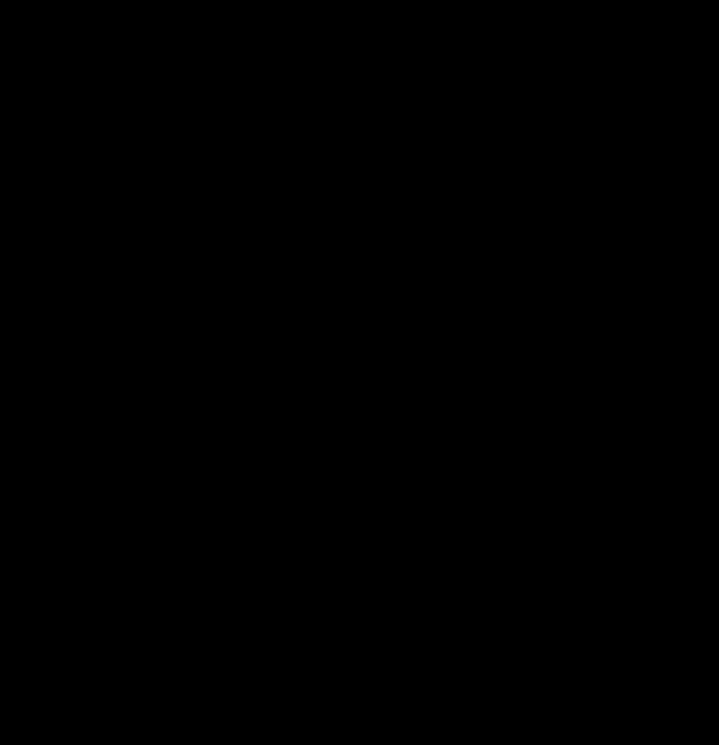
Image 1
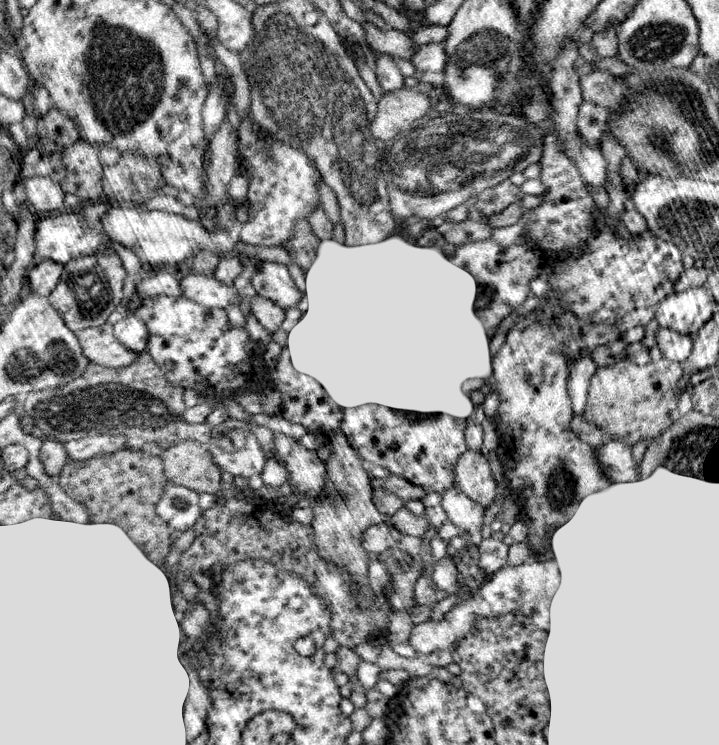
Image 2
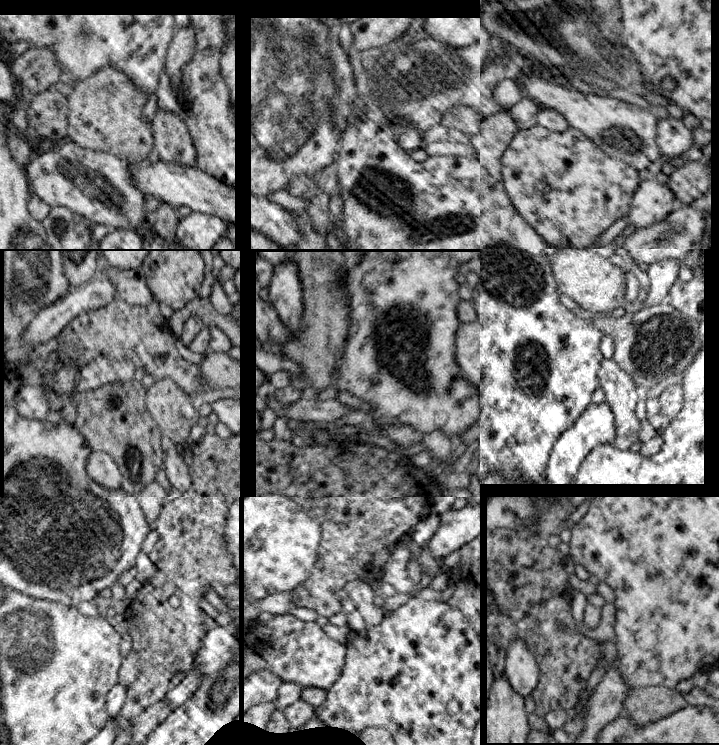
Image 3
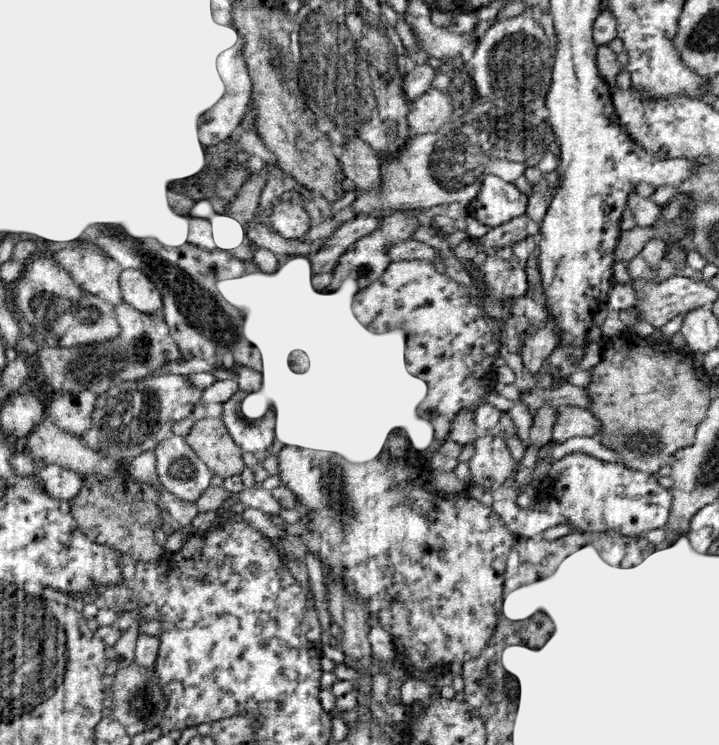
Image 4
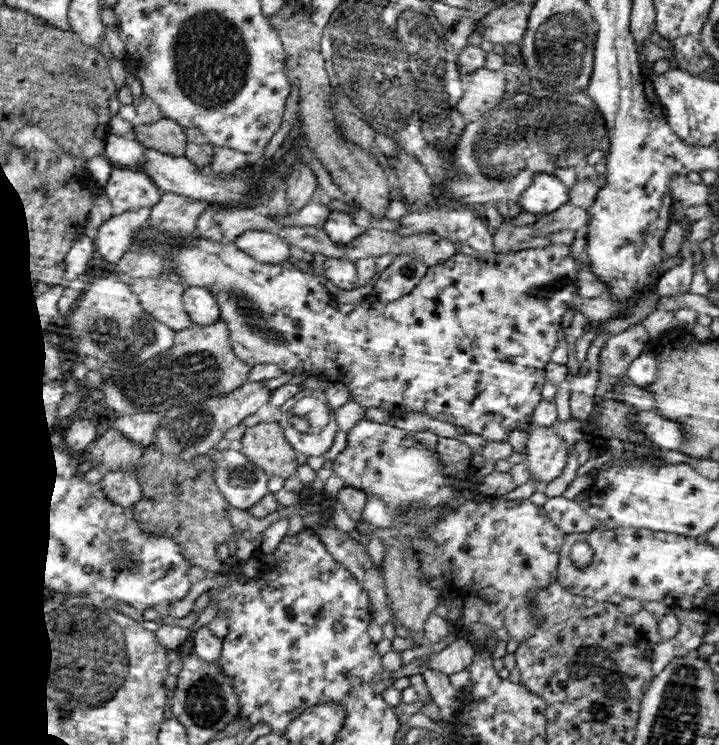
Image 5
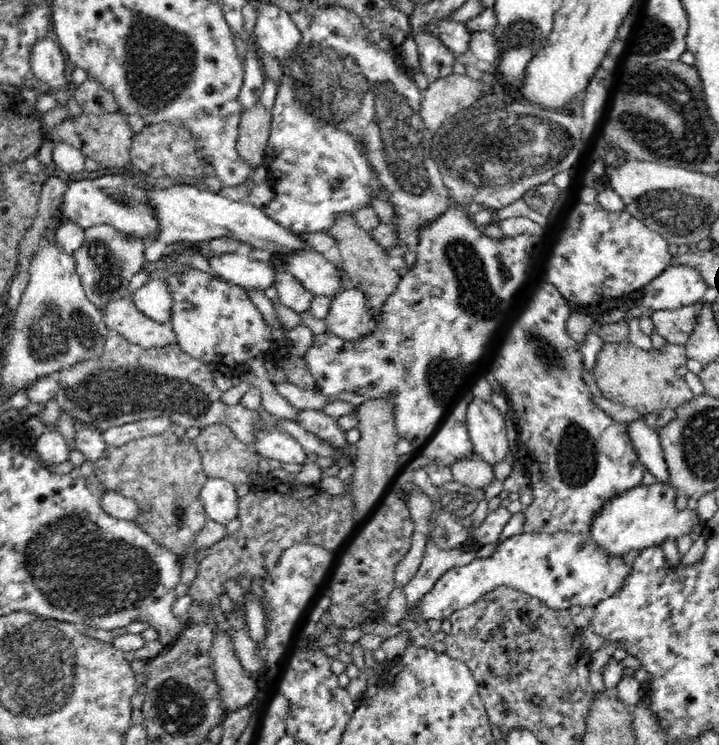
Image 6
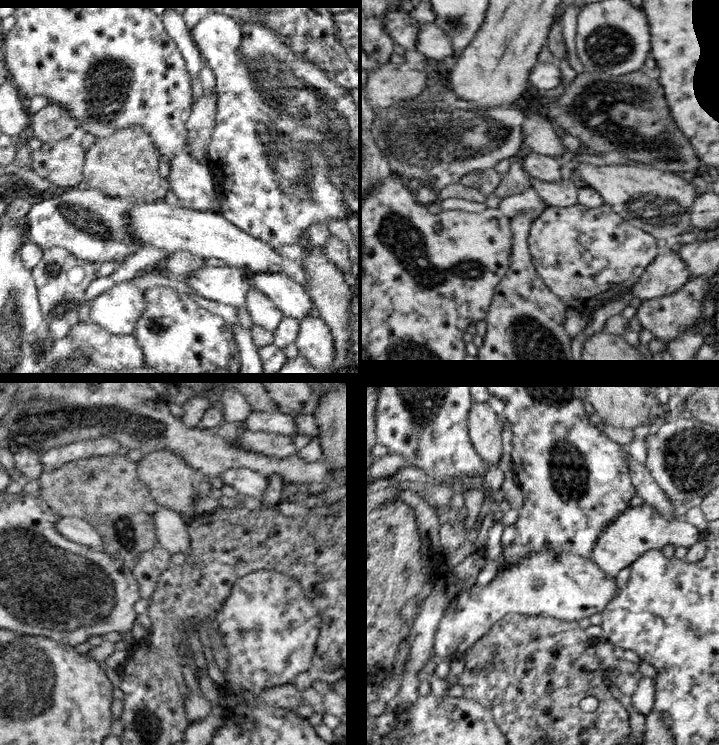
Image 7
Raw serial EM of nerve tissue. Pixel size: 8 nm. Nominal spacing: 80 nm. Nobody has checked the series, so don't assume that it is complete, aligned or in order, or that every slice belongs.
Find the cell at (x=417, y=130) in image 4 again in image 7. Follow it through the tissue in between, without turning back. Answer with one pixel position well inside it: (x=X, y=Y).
(x=394, y=82)

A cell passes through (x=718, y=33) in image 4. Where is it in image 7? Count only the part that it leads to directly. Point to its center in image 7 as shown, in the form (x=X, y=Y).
(x=614, y=37)

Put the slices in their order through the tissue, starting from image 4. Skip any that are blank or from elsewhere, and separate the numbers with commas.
4, 5, 2, 6, 7, 3

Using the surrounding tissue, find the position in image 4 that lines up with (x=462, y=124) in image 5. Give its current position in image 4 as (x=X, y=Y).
(x=416, y=133)

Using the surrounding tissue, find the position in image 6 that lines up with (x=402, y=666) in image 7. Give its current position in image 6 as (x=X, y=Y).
(x=396, y=615)

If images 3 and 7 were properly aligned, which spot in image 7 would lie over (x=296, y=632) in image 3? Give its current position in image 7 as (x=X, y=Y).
(x=283, y=731)

